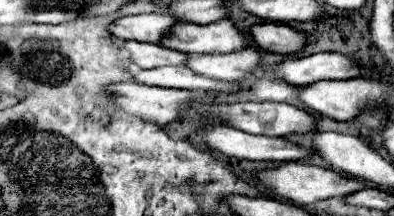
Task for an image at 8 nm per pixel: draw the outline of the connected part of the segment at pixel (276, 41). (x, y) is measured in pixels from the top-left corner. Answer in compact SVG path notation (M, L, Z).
M276 23L252 25L250 35L258 49L270 51L270 53L282 53L282 55L296 53L308 43L306 35L302 35L300 31L288 25L276 25Z

